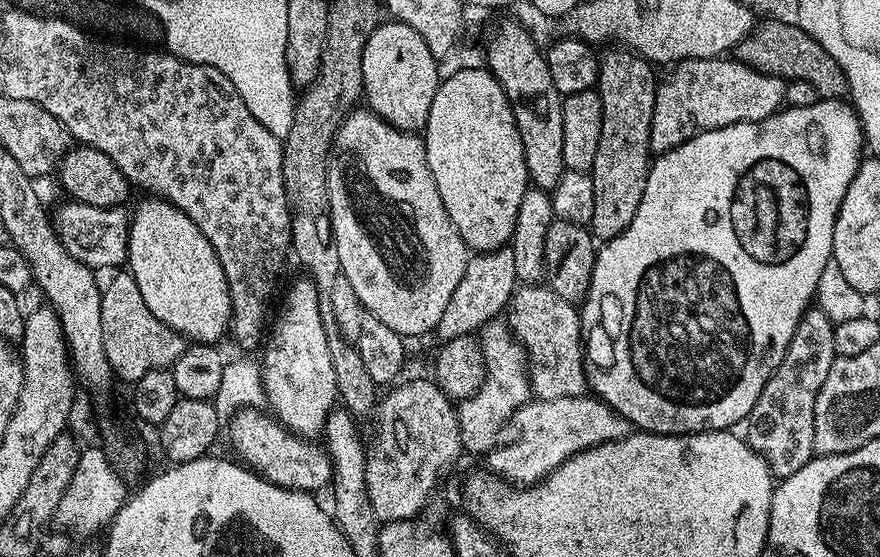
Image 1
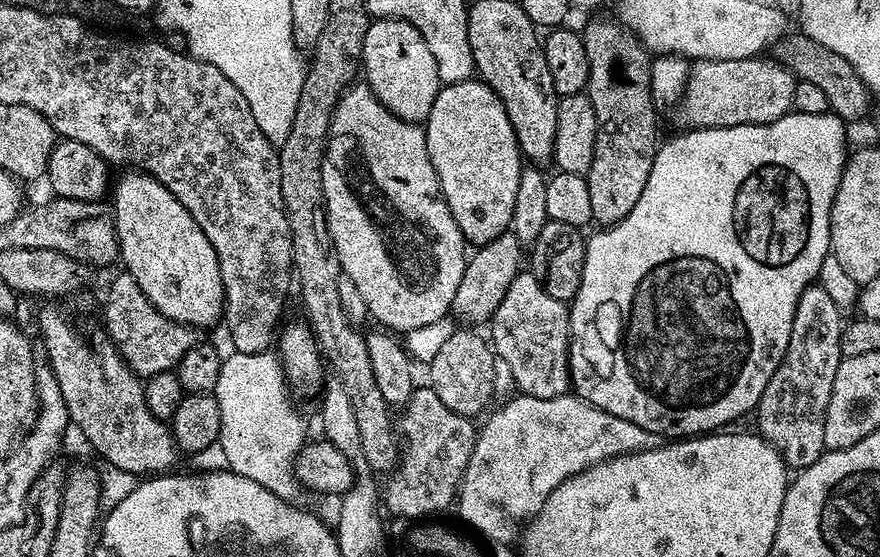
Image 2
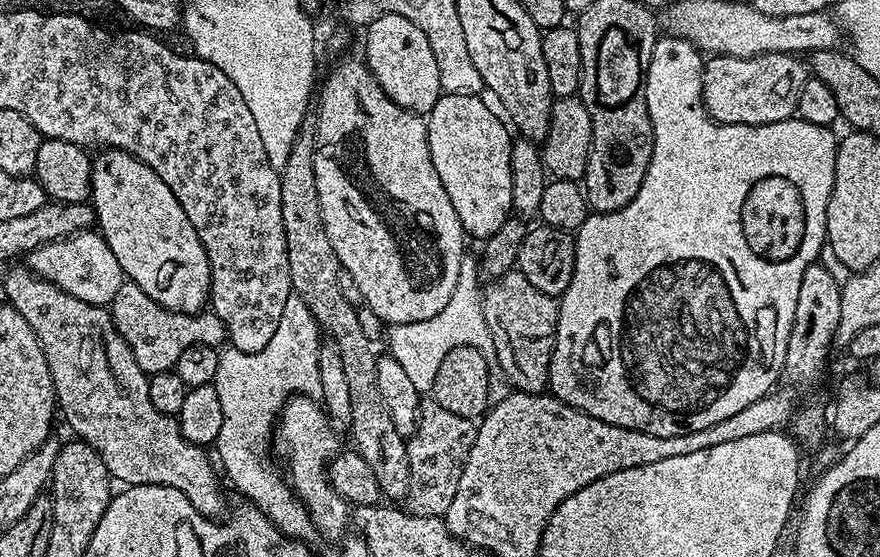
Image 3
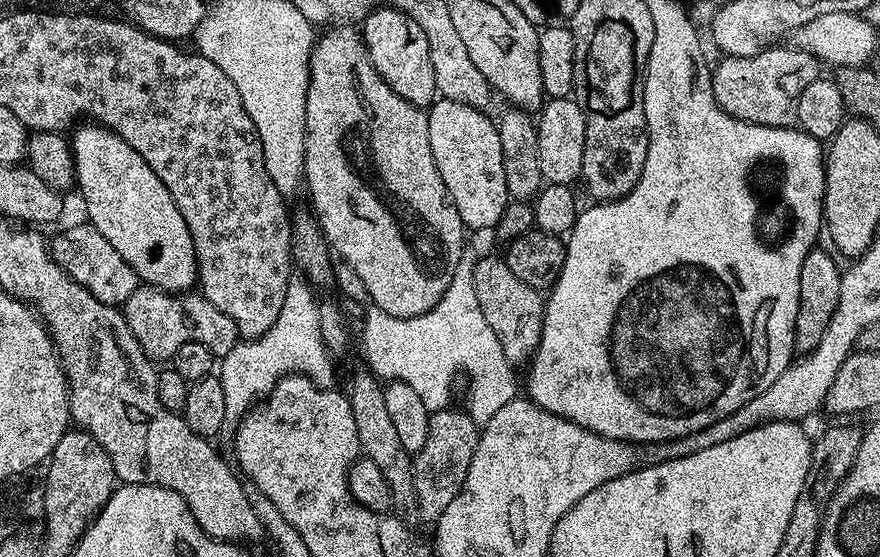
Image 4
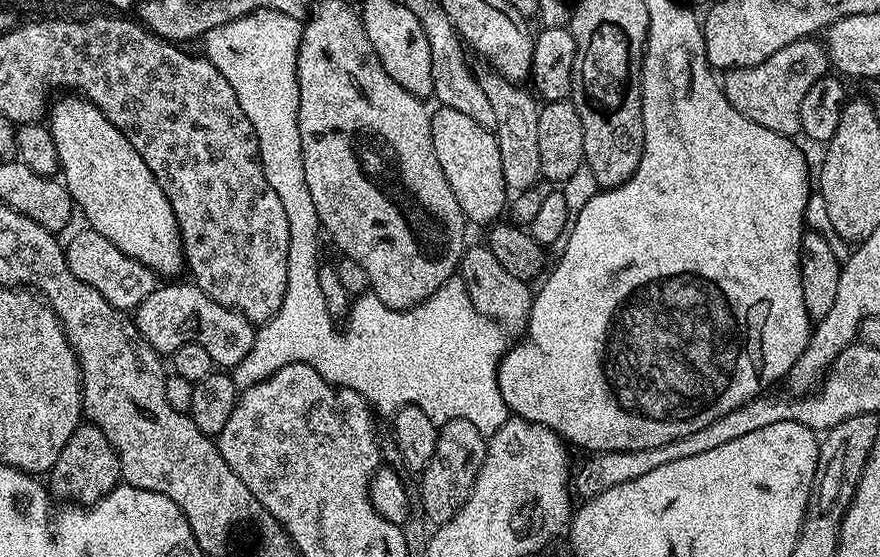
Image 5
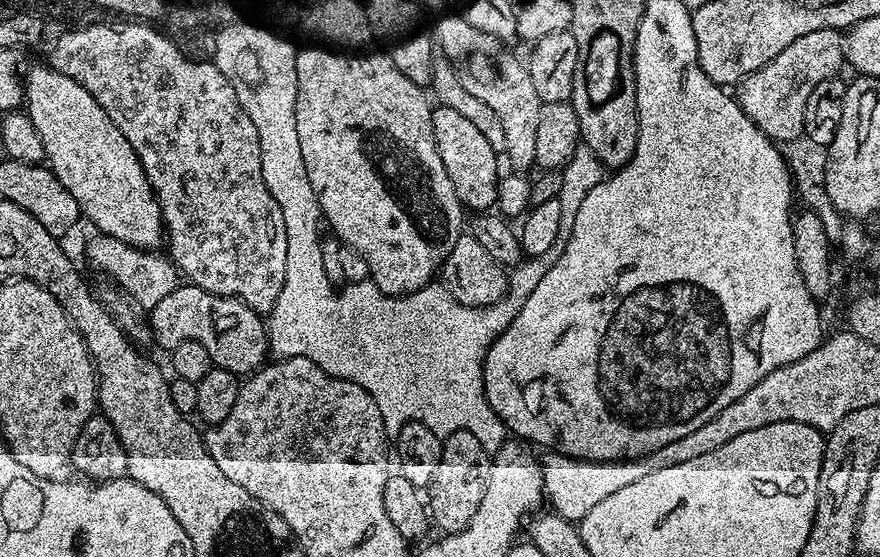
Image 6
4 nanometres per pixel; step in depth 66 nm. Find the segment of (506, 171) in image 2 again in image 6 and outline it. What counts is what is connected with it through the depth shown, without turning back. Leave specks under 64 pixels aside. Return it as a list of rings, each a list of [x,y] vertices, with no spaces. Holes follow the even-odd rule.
[[[443,106],[433,107],[434,138],[438,142],[438,154],[442,157],[442,166],[446,166],[446,174],[450,174],[450,183],[454,186],[454,194],[458,194],[461,205],[473,213],[484,214],[493,207],[498,198],[498,190],[502,179],[500,164],[496,161],[498,150],[486,142],[486,134],[481,134],[471,122],[462,118],[462,114]]]

